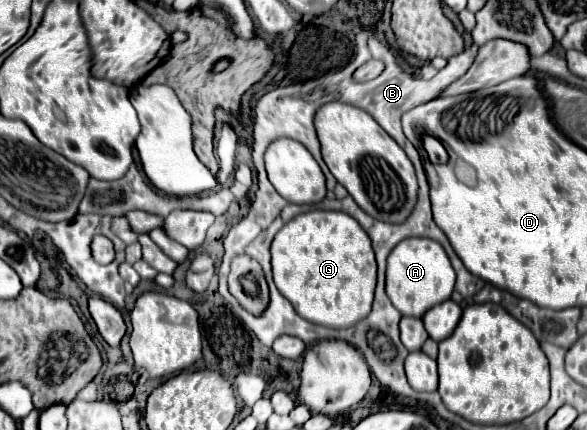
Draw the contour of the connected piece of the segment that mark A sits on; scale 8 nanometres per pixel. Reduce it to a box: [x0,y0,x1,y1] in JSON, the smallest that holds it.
[386,238,456,318]

